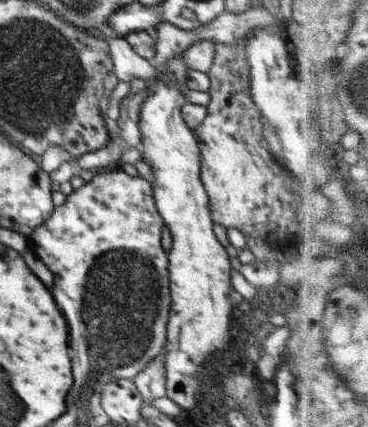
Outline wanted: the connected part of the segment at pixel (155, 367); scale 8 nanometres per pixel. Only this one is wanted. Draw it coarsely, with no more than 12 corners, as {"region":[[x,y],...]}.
{"region":[[165,352],[133,381],[147,405],[166,397]]}

